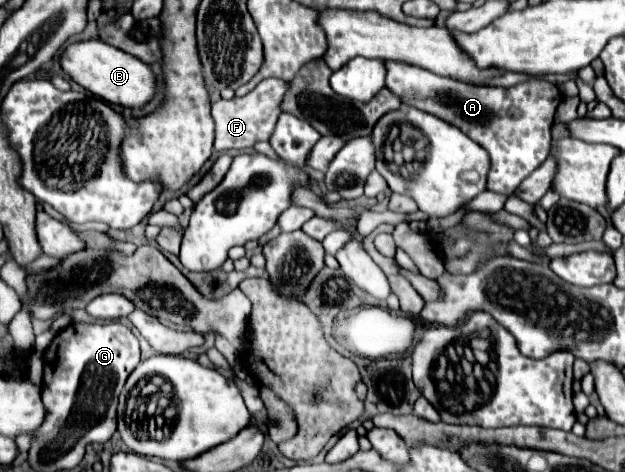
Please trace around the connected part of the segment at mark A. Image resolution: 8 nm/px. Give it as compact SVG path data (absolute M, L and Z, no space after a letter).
M386 60L384 64L386 88L392 90L402 104L430 112L460 128L490 154L492 168L488 174L488 190L506 196L514 194L520 182L548 158L554 112L564 98L556 84L546 82L544 78L528 78L526 82L510 88L472 86L452 78L436 76L412 64L394 60Z

